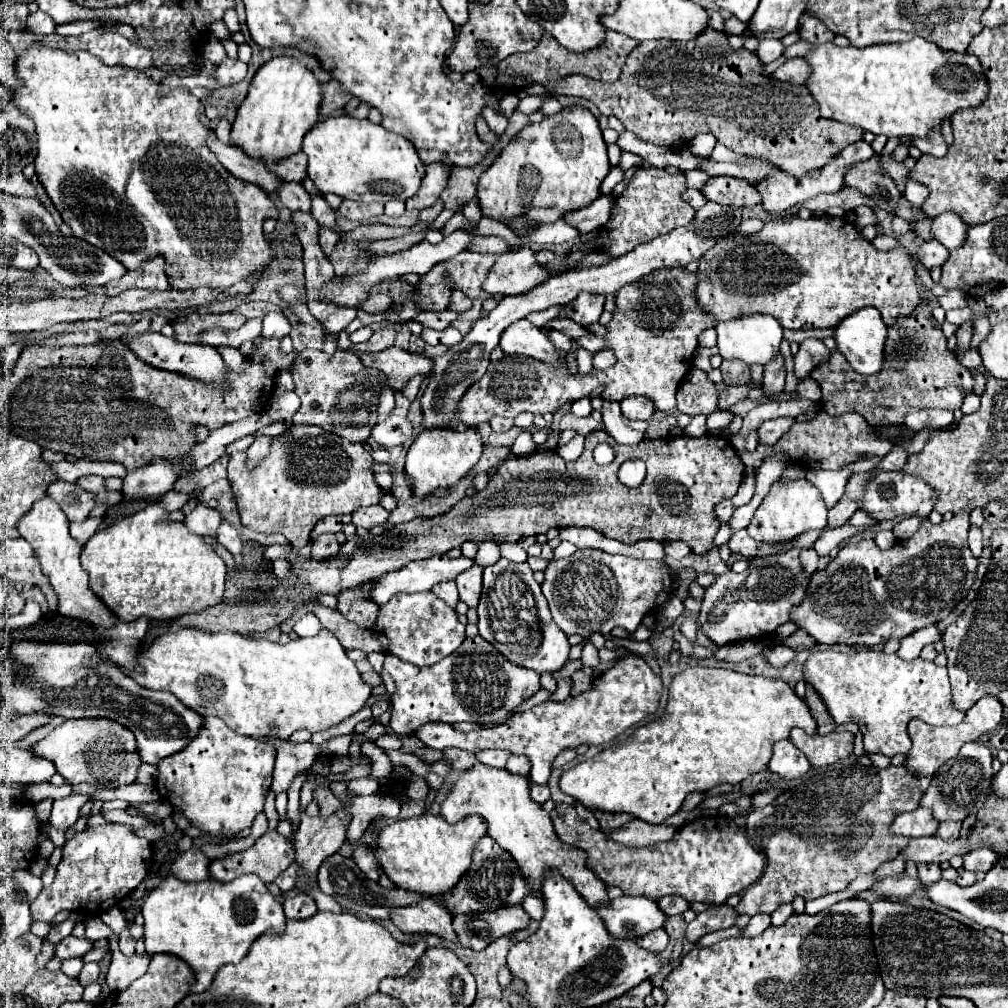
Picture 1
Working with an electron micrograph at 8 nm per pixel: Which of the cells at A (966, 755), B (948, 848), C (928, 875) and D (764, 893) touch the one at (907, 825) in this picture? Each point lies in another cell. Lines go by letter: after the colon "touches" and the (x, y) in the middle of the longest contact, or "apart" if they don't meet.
A: touches (931, 811)
B: touches (923, 836)
C: apart
D: touches (894, 820)

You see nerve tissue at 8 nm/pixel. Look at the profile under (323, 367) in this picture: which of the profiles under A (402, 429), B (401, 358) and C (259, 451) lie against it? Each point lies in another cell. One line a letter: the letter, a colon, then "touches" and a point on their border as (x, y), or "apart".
A: touches (377, 422)
B: touches (376, 368)
C: apart

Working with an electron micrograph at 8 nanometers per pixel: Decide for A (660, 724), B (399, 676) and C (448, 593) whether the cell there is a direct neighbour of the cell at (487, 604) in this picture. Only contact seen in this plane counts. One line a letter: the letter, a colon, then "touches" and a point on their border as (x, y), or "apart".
A: apart
B: touches (506, 657)
C: apart

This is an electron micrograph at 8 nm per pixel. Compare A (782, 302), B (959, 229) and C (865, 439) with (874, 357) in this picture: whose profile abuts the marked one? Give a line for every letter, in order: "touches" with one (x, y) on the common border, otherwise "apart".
A: touches (863, 308)
B: apart
C: apart

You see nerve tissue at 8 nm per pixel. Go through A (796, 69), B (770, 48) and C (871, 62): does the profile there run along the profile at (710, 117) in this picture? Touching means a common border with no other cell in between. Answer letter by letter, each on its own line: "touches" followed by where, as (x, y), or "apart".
A: touches (785, 81)
B: touches (757, 57)
C: touches (829, 118)

